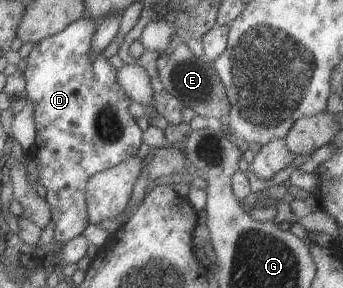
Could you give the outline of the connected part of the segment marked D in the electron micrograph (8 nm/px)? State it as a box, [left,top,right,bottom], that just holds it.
[24,17,141,243]

